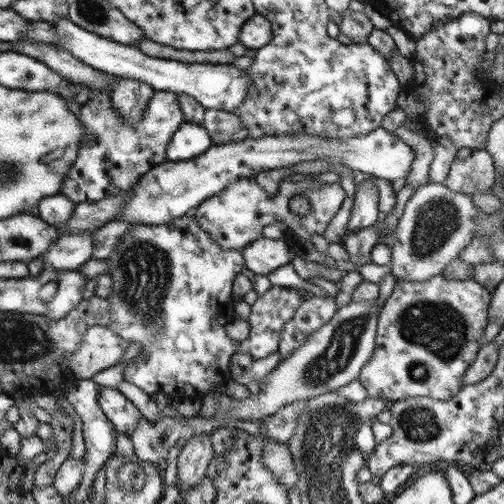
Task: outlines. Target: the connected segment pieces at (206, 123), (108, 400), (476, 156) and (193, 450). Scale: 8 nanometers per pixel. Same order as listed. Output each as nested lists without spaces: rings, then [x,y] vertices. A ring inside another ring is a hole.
[[[205,109],[200,125],[206,130],[211,144],[229,143],[231,136],[242,128],[239,117],[232,111]]]
[[[100,386],[95,400],[103,415],[110,420],[116,433],[131,435],[142,416],[117,389]]]
[[[461,148],[451,162],[443,184],[456,193],[489,194],[496,176],[490,154],[484,148]]]
[[[210,434],[193,436],[177,455],[176,487],[190,488],[206,477],[207,466],[213,458]]]

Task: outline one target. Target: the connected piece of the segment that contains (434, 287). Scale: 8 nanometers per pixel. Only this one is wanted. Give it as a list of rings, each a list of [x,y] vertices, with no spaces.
[[[441,275],[427,281],[397,280],[392,292],[378,312],[372,355],[362,364],[358,378],[368,398],[386,403],[412,397],[428,397],[445,401],[462,386],[461,378],[480,349],[480,338],[488,323],[487,309],[491,300],[487,288],[469,278],[457,280]]]

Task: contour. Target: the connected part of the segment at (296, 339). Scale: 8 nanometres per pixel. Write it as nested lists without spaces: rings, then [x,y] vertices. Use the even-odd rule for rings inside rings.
[[[306,297],[293,313],[293,318],[281,329],[279,361],[285,360],[313,331],[321,328],[336,310],[335,301],[331,297]]]

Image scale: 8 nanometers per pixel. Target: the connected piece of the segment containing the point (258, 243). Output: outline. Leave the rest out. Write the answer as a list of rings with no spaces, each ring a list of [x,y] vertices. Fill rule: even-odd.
[[[261,237],[241,248],[243,266],[253,274],[266,275],[268,272],[289,264],[295,252],[287,245],[286,239]]]

